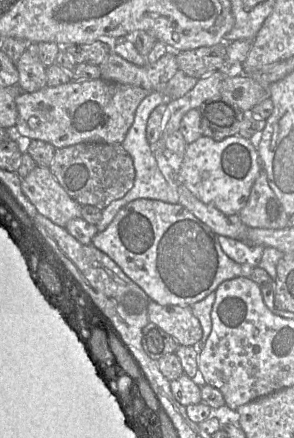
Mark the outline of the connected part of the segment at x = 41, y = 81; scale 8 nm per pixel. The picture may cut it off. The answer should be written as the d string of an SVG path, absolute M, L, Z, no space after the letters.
M29 44L16 62L19 73L18 85L23 92L35 92L47 85L47 67L41 63L38 57L37 44Z

